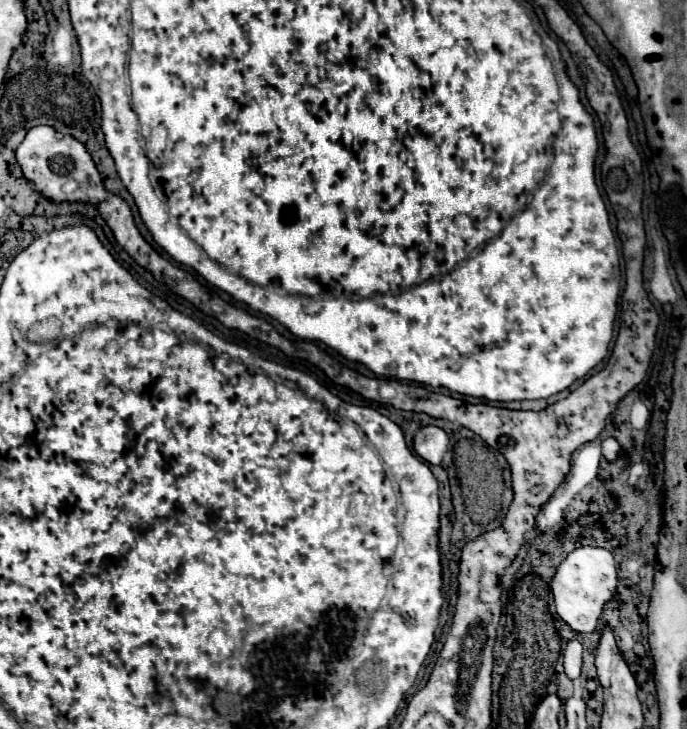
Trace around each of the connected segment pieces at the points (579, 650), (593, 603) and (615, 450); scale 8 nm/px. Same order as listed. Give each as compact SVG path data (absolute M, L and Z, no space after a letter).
M577 639L569 641L565 651L563 651L563 659L565 659L565 675L569 679L579 679L581 675L581 657L583 657L583 647Z
M577 547L557 567L551 581L557 615L577 633L591 633L597 629L603 613L603 603L611 599L617 585L617 569L613 555L601 547Z
M607 437L601 443L601 453L603 453L605 459L615 459L621 453L621 447L619 447L619 443L613 437Z

